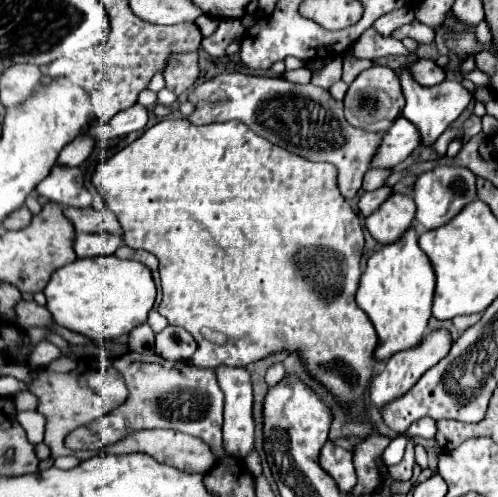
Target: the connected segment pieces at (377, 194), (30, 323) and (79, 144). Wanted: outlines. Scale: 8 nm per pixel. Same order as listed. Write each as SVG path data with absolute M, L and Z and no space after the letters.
M382 186L378 190L372 190L372 192L364 192L358 200L358 210L362 216L370 216L378 210L378 206L392 194L392 188L388 186Z
M20 300L16 306L16 314L18 314L18 324L22 328L50 328L52 326L52 316L46 310L46 306L38 306L36 302L24 302Z
M82 134L76 140L72 140L68 146L62 148L56 164L78 166L78 164L82 164L90 156L92 150L94 150L94 138L88 136L88 134Z

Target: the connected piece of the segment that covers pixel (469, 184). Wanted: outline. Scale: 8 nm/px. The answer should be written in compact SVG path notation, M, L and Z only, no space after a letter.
M436 166L418 176L414 186L416 220L426 228L434 230L452 220L466 204L476 200L476 176L462 166Z

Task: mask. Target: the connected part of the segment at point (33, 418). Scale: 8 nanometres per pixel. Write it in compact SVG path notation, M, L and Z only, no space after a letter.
M20 412L18 420L22 422L22 426L28 434L28 440L32 444L40 444L44 438L44 424L46 424L44 416L40 412Z

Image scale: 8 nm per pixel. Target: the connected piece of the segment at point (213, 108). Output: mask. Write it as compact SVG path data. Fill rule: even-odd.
M240 72L218 74L190 90L188 100L194 104L194 112L188 116L188 122L192 124L240 120L258 136L292 154L300 154L312 162L332 164L338 172L338 190L346 200L358 194L372 154L384 136L350 126L344 120L342 102L334 100L328 90L314 84L294 84L284 78L250 76Z

